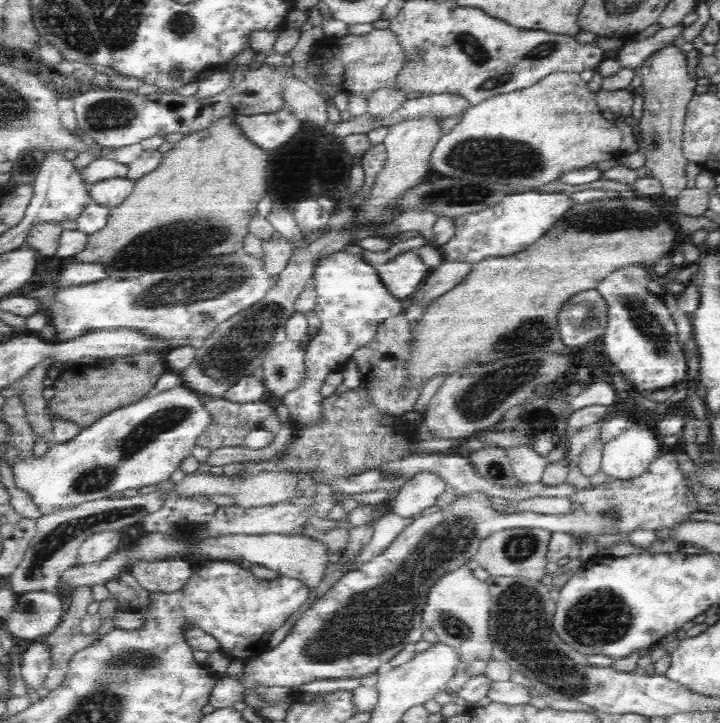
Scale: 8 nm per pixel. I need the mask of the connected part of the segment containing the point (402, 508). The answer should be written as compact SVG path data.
M418 472L399 488L390 511L404 517L418 517L423 510L434 505L437 497L447 490L448 482L440 472Z

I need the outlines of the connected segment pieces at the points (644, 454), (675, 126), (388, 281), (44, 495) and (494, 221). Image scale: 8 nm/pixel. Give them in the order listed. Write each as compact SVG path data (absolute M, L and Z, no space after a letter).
M632 424L621 436L603 446L600 473L614 481L632 481L645 474L660 454L660 444L648 428Z
M675 44L663 48L661 52L650 56L637 71L637 83L646 87L644 92L643 114L640 131L644 137L645 166L652 176L661 182L663 199L676 201L686 190L688 159L684 155L683 128L686 124L687 106L697 85L692 69L686 64L684 54L675 49Z
M414 250L404 252L375 269L390 298L402 303L415 295L428 272L428 266L422 263Z
M184 386L146 398L115 409L94 423L82 428L74 438L52 444L43 454L33 451L25 454L18 452L12 458L12 484L16 490L30 496L32 504L42 515L72 510L91 500L110 498L116 492L135 493L142 487L160 485L169 481L171 474L180 469L181 463L196 446L198 436L210 424L210 417L200 405L200 394Z
M527 191L506 197L495 208L456 218L455 235L439 248L443 262L475 265L486 259L512 256L534 244L572 206L570 196L560 192Z

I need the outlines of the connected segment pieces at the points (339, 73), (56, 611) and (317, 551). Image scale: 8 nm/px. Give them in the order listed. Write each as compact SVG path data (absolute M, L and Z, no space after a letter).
M373 28L364 36L338 37L337 44L332 49L328 49L326 40L322 39L322 55L320 58L313 58L309 70L313 78L318 74L317 71L327 71L340 90L346 88L365 97L380 83L394 81L404 68L407 55L398 35L392 29Z
M32 591L18 595L14 610L6 618L6 629L11 636L36 642L40 637L57 631L65 618L67 607L58 592Z
M263 535L263 536L236 536L220 541L209 541L204 547L201 546L199 552L203 552L203 556L212 556L214 560L246 560L258 566L264 566L268 570L275 570L280 575L290 578L297 578L304 584L308 585L310 594L307 600L293 612L291 616L284 622L278 630L275 630L270 638L268 638L267 649L275 648L285 636L290 632L291 628L296 624L301 614L306 611L314 603L314 590L320 582L324 574L327 564L332 560L328 553L324 551L322 545L308 541L302 537L285 536L285 535Z

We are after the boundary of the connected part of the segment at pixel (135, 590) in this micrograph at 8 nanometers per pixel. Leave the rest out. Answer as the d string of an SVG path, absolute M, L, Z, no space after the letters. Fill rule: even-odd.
M128 570L118 571L112 578L106 579L104 586L118 600L118 606L126 610L142 613L152 608L152 593L142 587Z

